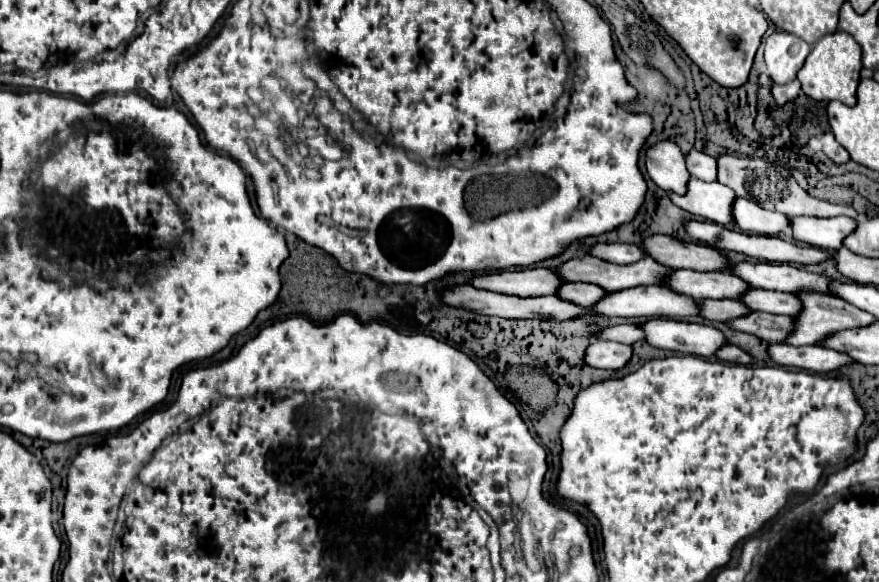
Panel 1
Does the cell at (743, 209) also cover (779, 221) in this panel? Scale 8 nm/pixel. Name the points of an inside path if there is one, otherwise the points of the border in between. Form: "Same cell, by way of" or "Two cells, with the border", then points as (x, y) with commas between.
Same cell, by way of (761, 222)

